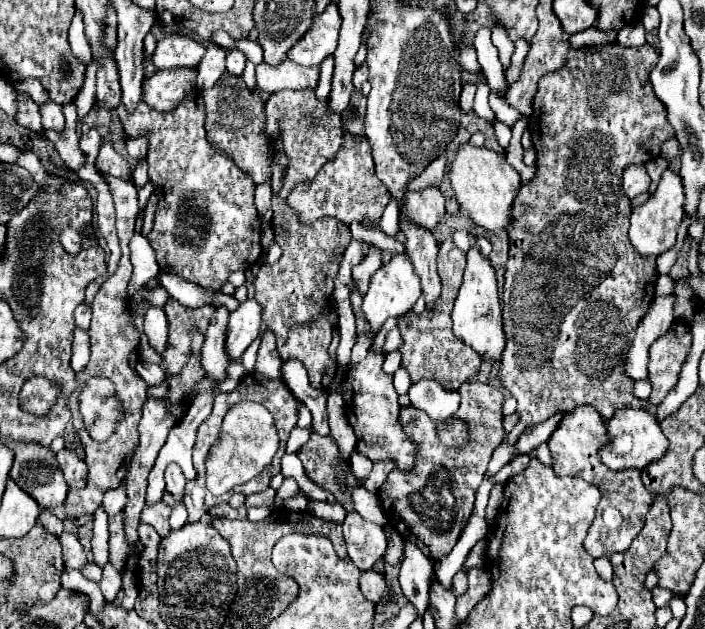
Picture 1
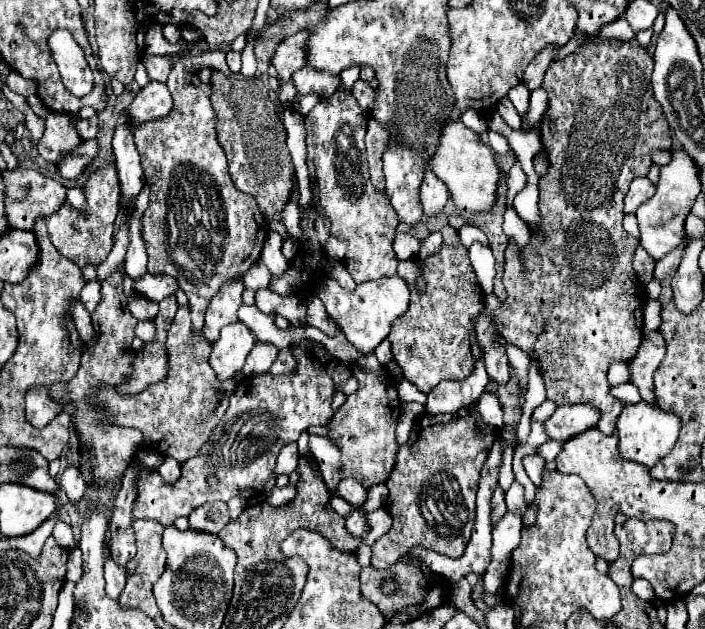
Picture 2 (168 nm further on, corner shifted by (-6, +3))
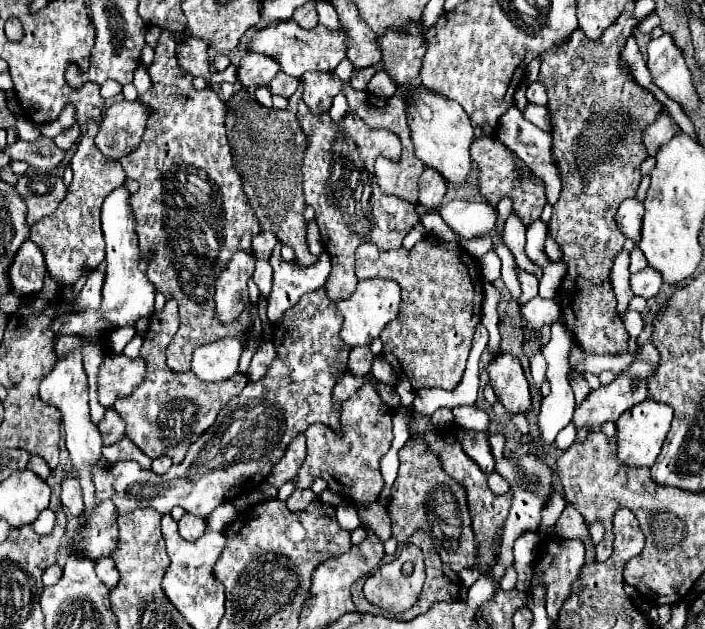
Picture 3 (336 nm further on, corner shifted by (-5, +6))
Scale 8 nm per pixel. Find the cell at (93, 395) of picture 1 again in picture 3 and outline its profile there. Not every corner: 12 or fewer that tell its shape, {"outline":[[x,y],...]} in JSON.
{"outline":[[178,304],[150,316],[148,376],[116,400],[126,436],[178,464],[248,383],[172,372]]}

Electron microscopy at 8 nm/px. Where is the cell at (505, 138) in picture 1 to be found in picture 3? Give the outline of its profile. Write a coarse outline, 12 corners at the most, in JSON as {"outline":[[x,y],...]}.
{"outline":[[513,211],[510,212],[504,232],[506,246],[512,250],[520,268],[540,278],[540,268],[524,254],[523,225]]}

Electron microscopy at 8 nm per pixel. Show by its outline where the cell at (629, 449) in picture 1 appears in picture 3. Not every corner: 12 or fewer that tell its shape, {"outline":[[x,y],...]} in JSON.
{"outline":[[644,400],[616,420],[618,458],[652,466],[674,408]]}

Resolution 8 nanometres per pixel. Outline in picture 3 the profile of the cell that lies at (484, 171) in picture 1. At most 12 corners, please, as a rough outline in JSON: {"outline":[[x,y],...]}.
{"outline":[[412,92],[416,156],[454,186],[472,168],[474,128],[460,104]]}

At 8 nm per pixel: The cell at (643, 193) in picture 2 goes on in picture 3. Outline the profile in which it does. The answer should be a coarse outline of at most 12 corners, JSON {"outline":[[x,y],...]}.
{"outline":[[626,198],[616,214],[620,230],[638,240],[644,202]]}

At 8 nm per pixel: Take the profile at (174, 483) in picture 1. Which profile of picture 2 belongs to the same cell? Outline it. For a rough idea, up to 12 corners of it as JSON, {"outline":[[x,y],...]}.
{"outline":[[165,457],[159,475],[165,483],[175,483],[181,475],[181,463]]}

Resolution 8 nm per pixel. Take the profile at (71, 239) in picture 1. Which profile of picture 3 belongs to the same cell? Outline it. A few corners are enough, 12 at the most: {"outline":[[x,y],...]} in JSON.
{"outline":[[88,122],[60,212],[30,230],[60,284],[104,260],[100,206],[124,180]]}

